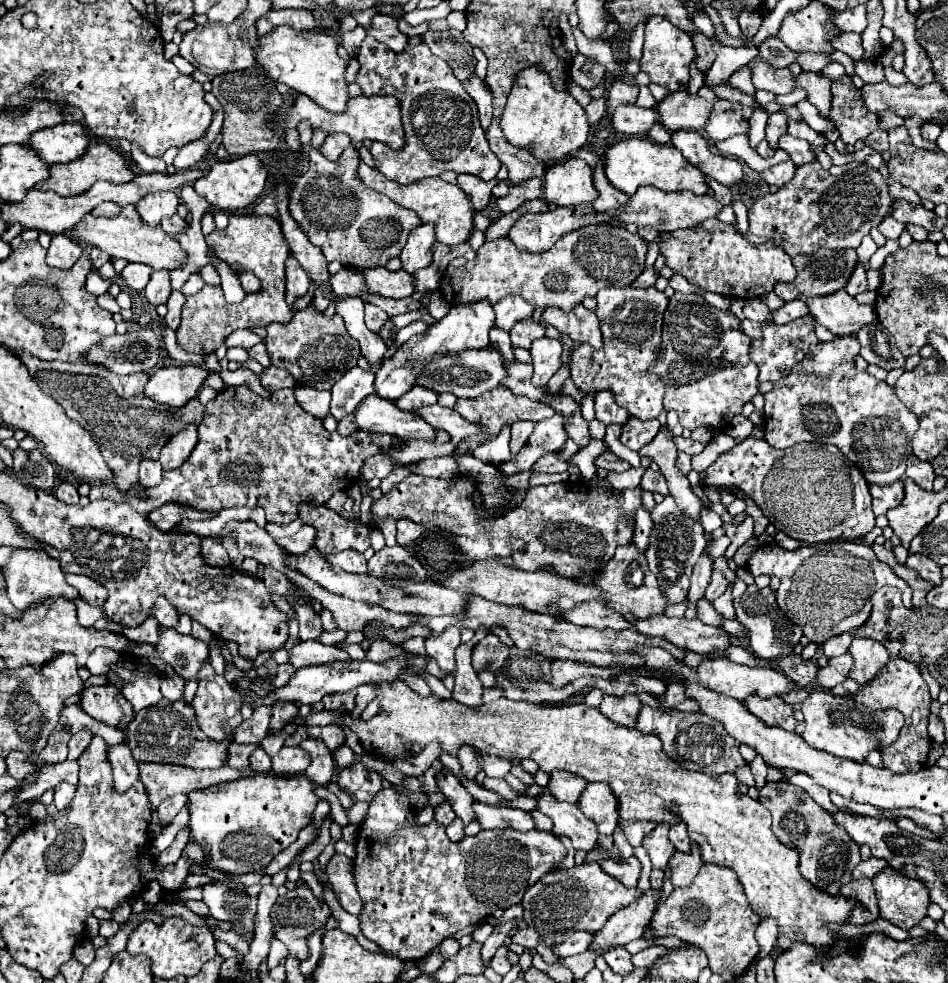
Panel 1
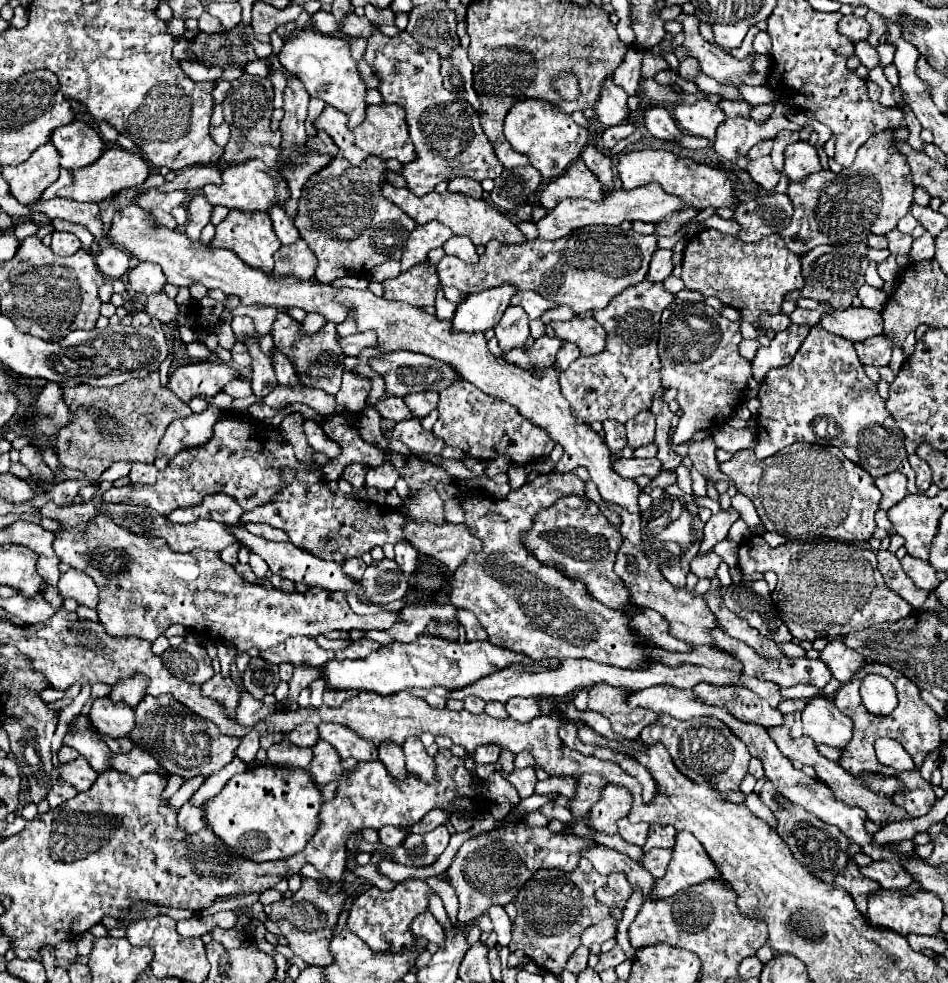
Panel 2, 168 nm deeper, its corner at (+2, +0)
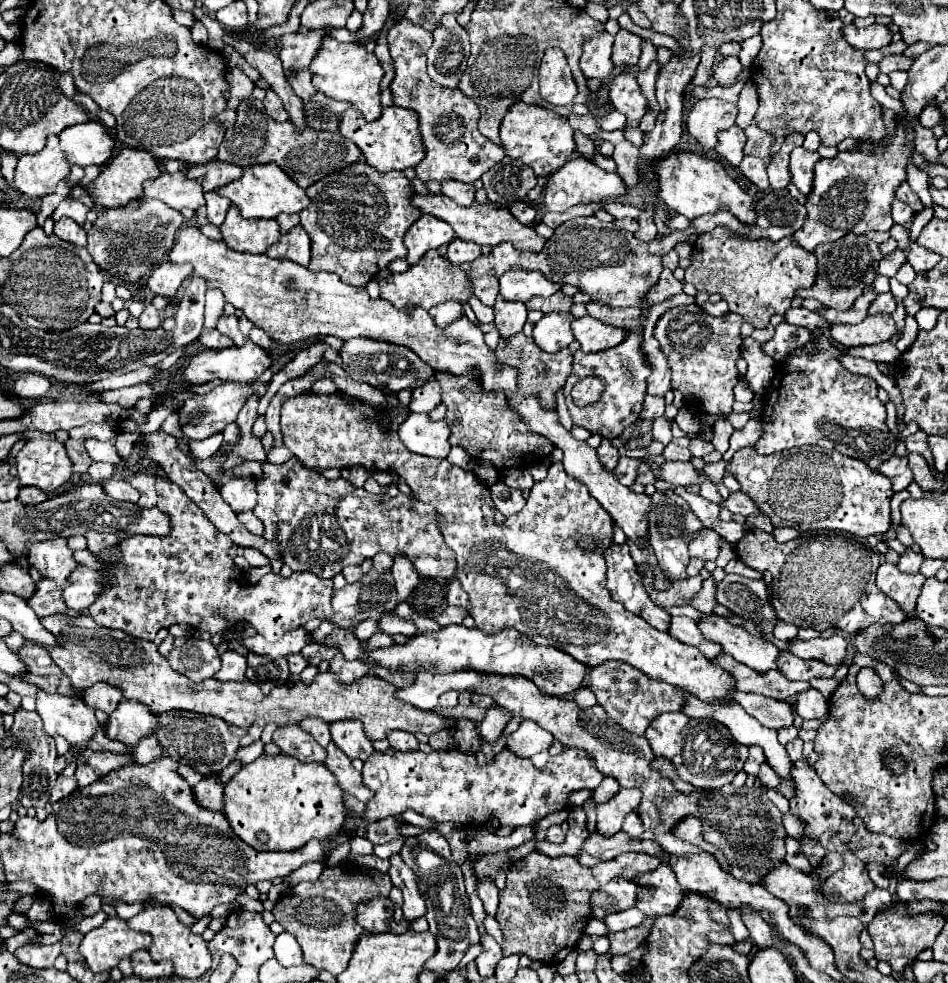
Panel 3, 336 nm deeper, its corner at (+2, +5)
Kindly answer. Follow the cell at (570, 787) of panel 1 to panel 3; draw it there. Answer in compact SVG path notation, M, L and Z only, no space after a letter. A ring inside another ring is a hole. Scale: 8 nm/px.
M605 776L603 782L593 790L591 798L597 804L601 804L601 802L607 802L609 798L613 798L617 792L619 792L619 782L615 782L615 778L611 778L611 776Z

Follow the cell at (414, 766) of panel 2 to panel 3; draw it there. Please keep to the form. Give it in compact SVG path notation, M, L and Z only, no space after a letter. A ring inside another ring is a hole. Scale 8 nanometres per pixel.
M391 732L387 734L387 740L391 744L393 750L399 750L399 752L411 752L411 750L417 750L419 748L419 740L411 734L411 732Z

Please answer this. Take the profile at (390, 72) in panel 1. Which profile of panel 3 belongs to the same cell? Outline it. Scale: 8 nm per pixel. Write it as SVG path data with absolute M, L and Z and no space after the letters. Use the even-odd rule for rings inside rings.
M399 20L389 30L389 50L395 62L395 78L391 82L393 102L411 108L419 116L421 140L425 146L425 158L415 166L417 178L421 182L431 180L461 180L475 182L489 168L505 158L505 150L491 140L487 140L477 130L479 108L461 90L451 90L435 84L427 74L427 50L433 44L431 32L411 24L409 20Z

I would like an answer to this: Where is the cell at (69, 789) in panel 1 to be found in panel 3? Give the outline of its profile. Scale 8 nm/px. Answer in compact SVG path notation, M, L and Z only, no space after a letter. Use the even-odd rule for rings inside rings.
M59 776L59 778L55 780L53 790L51 790L51 798L49 798L49 802L53 804L53 802L57 802L57 800L61 800L61 798L69 796L75 788L77 788L77 780L75 780L75 778L65 778L65 776Z

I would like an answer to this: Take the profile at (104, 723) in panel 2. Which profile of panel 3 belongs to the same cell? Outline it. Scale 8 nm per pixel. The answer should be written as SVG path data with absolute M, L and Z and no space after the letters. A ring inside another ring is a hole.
M123 698L119 706L109 714L109 720L105 724L105 734L111 740L119 740L131 748L143 736L153 734L155 726L157 726L155 714L147 710L147 706Z

